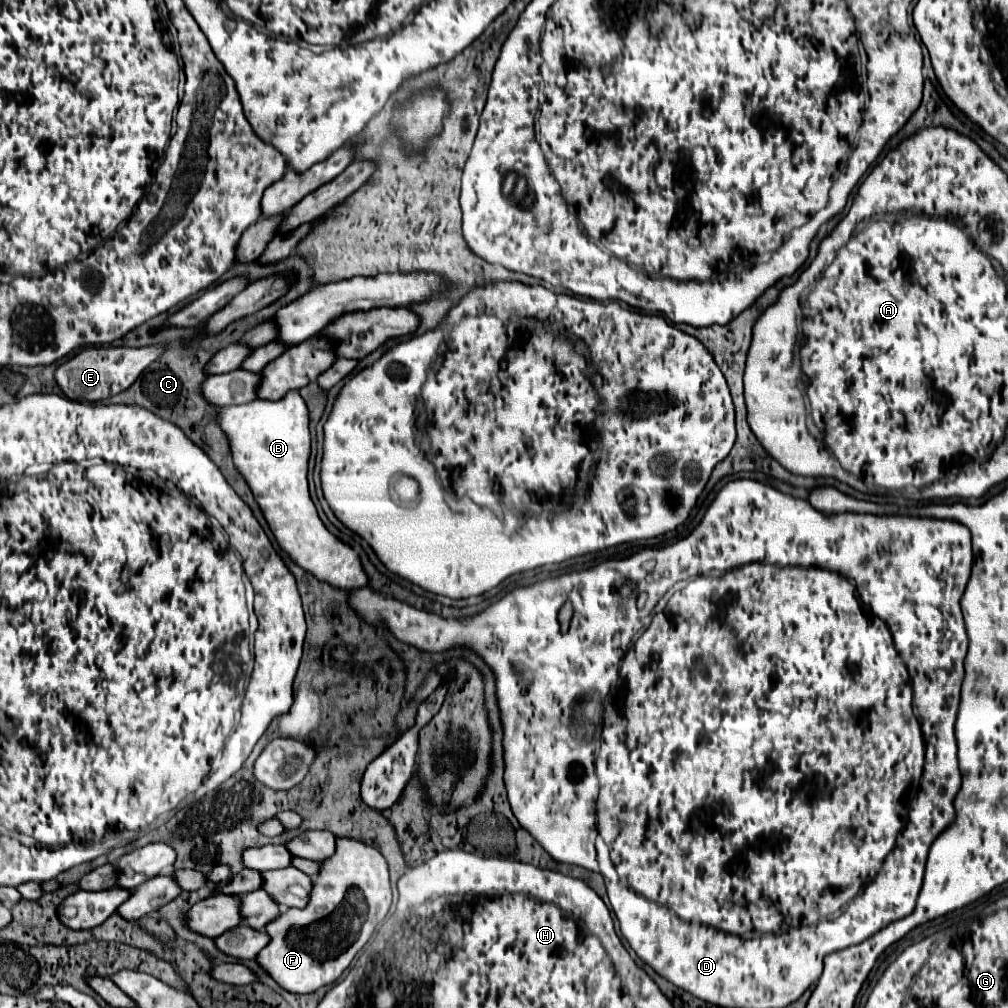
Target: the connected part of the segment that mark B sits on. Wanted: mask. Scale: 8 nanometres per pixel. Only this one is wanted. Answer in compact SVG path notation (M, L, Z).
M293 390L279 400L253 400L249 404L225 406L219 410L219 424L229 438L233 462L247 478L279 546L303 570L323 582L347 590L367 586L367 574L359 554L325 528L311 500L307 482L311 456L309 410L301 394Z

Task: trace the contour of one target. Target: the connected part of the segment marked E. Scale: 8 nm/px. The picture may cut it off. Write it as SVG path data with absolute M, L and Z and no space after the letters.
M155 344L155 346L143 346L143 348L127 348L127 346L93 346L83 352L79 352L75 358L67 360L61 364L55 372L57 384L65 392L67 398L79 400L79 402L97 402L105 400L117 392L127 390L137 376L151 364L155 362L161 354L165 352L165 346Z

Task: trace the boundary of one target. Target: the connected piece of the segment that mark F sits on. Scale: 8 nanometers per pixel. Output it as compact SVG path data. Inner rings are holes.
M337 838L337 854L321 862L319 878L313 878L313 898L303 910L289 908L263 930L271 936L257 962L287 990L309 994L333 984L367 944L377 924L391 908L391 884L387 862L373 846L351 838Z

